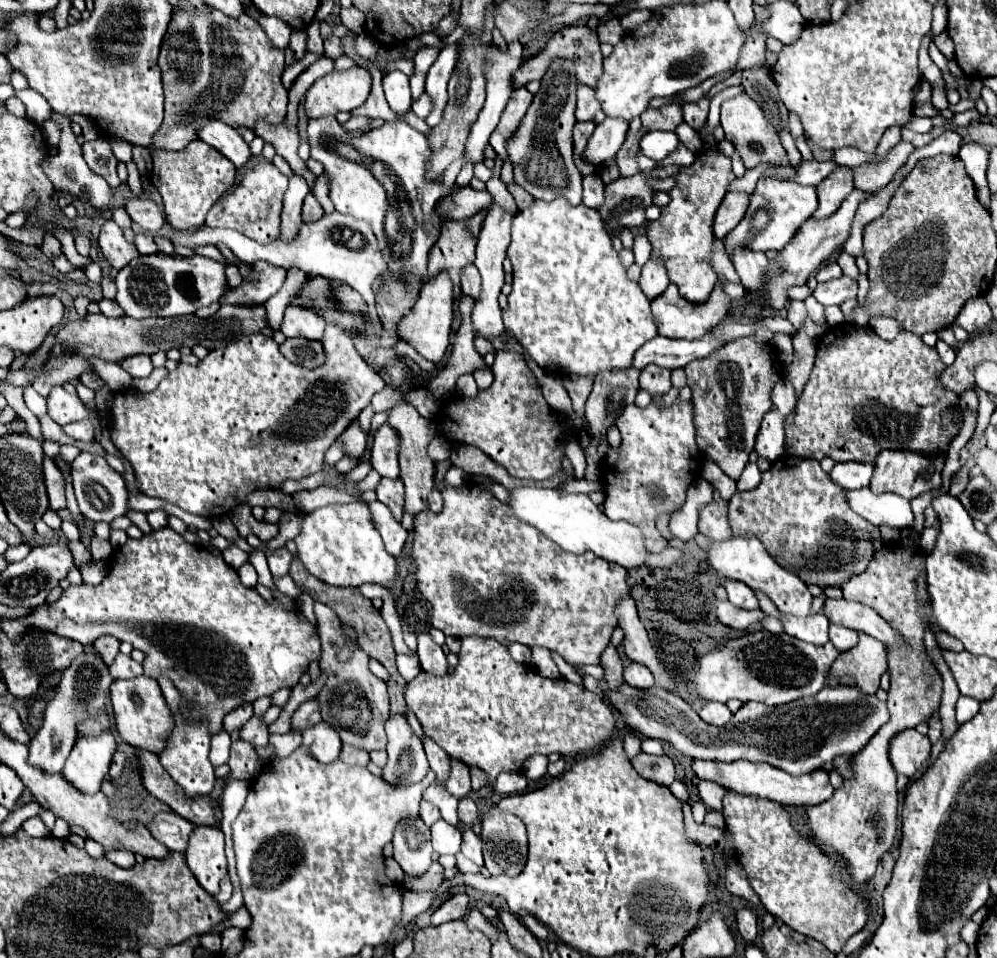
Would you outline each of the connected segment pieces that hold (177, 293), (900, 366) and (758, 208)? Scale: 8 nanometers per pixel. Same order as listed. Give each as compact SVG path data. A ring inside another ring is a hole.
M154 253L154 255L146 255L140 259L130 261L118 275L116 275L116 303L126 311L126 315L130 313L140 313L134 315L134 319L146 319L146 315L150 317L178 317L178 315L192 315L196 309L206 307L214 301L218 301L222 297L222 293L226 291L226 275L224 275L224 267L222 263L202 257L202 255L192 255L192 257L182 257L182 255L164 255L164 253Z
M840 323L840 325L832 327L822 337L822 341L818 343L814 369L810 373L810 379L808 379L802 395L798 397L798 419L794 419L786 427L786 441L784 441L786 453L792 455L792 457L798 457L798 459L818 459L820 461L824 457L832 457L834 461L870 461L870 463L874 463L876 455L884 449L892 449L892 451L906 449L906 451L914 451L914 453L920 453L920 455L926 455L926 457L932 457L936 453L946 451L950 447L952 439L958 435L960 423L958 423L958 419L954 419L954 423L950 423L950 425L942 423L942 411L958 411L958 395L952 393L952 391L946 391L938 383L938 375L944 369L946 369L946 365L938 359L938 351L934 351L934 347L924 345L924 341L918 335L910 333L910 331L902 331L894 341L884 341L868 325L866 327L854 327L854 323Z
M760 179L752 199L750 199L750 207L744 215L744 219L736 225L736 229L732 229L724 239L724 247L726 247L726 255L730 257L730 247L750 247L752 251L782 251L782 247L786 247L786 243L794 237L796 229L802 225L802 221L806 221L808 217L812 217L814 209L818 205L816 199L816 189L810 185L798 185L794 181L780 181L780 179Z

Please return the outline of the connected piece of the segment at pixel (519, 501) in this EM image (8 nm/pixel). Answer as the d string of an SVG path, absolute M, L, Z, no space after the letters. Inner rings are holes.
M520 487L510 491L510 511L528 521L538 531L542 531L548 539L558 543L564 551L570 553L594 553L606 561L614 561L624 569L638 569L646 563L650 551L644 547L642 531L636 525L626 521L612 521L598 509L586 493L562 493L556 489L540 489L540 487Z

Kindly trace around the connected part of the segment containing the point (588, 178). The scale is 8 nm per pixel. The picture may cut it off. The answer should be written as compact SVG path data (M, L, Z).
M584 175L582 179L582 187L584 187L584 193L582 193L582 205L586 207L600 207L602 201L604 201L604 183L598 175Z

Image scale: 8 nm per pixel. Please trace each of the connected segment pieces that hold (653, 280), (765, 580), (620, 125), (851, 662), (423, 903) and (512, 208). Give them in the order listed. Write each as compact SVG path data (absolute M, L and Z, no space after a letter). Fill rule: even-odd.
M652 259L642 267L642 277L640 277L638 285L642 285L642 293L646 293L650 301L656 299L662 291L666 291L668 283L670 283L670 279L660 261Z
M732 537L726 541L712 541L708 549L708 559L712 567L722 573L728 579L736 579L752 587L754 591L762 591L772 599L772 603L778 607L780 613L786 615L796 615L796 617L806 617L812 605L812 595L806 587L806 583L798 577L794 577L790 571L780 567L764 549L764 545L756 537Z
M606 119L594 129L586 149L582 151L582 159L594 167L608 159L614 159L626 139L626 133L628 125L624 119Z
M860 633L858 645L840 653L834 661L828 673L828 685L838 687L838 675L850 675L854 679L854 687L866 695L874 695L886 667L886 645L866 633Z
M406 891L402 897L402 927L406 927L418 913L426 911L432 903L432 899L436 899L436 895L432 893L414 893L414 891Z
M497 156L495 158L495 166L492 169L492 177L486 182L486 190L492 195L494 204L500 205L506 211L515 214L518 211L515 200L500 179L503 164L504 161Z

